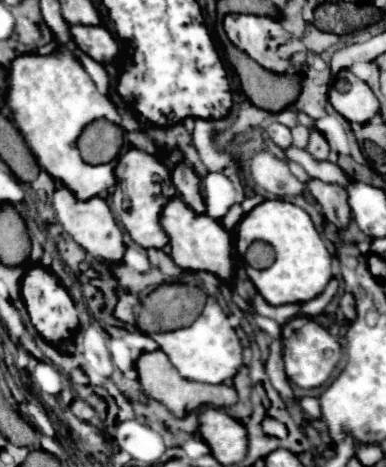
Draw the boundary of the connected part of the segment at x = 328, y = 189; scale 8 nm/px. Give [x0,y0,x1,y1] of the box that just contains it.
[306,179,350,231]

